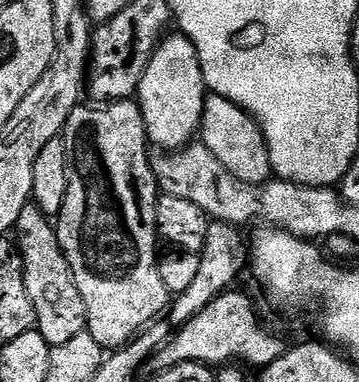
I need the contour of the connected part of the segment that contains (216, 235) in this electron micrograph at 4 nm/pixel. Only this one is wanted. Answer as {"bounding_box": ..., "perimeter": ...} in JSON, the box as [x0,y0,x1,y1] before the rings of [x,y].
{"bounding_box":[166,220,250,328],"perimeter":[[[215,220],[208,223],[208,235],[206,244],[200,249],[200,263],[198,272],[191,282],[190,288],[186,292],[175,295],[171,299],[170,309],[167,311],[166,318],[173,322],[173,327],[179,328],[185,326],[196,313],[206,304],[210,304],[219,294],[227,294],[229,290],[237,285],[236,277],[240,273],[245,273],[246,267],[250,262],[250,246],[239,229],[235,226],[228,226],[225,222]]]}

